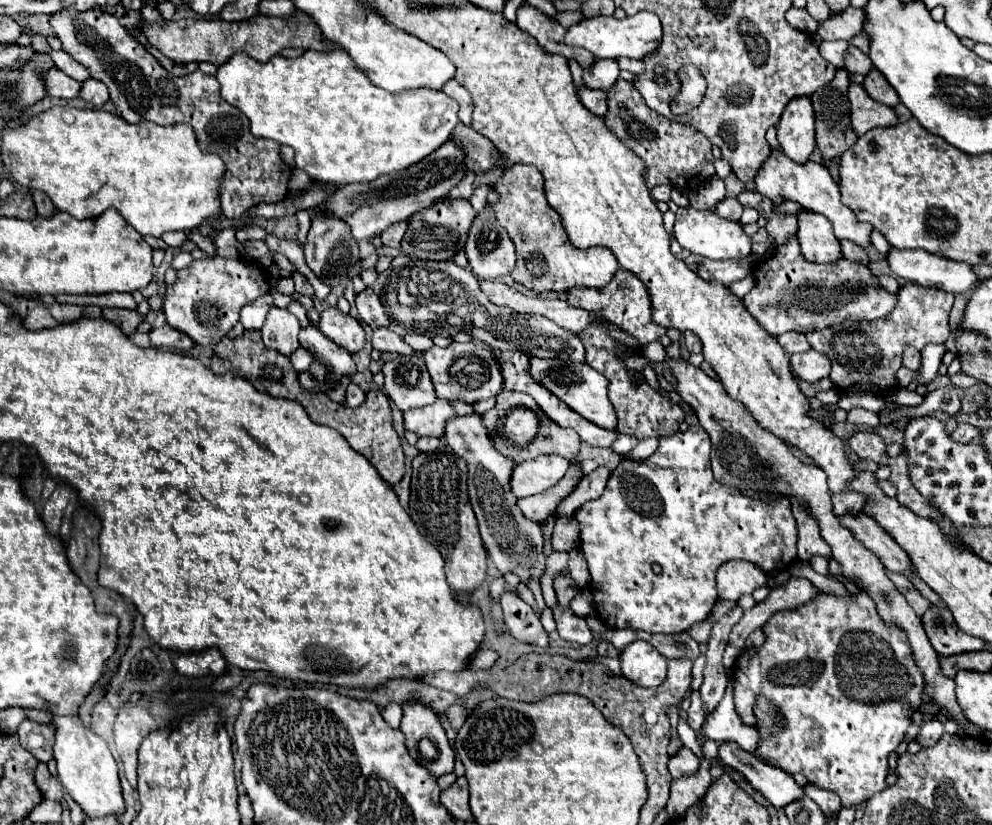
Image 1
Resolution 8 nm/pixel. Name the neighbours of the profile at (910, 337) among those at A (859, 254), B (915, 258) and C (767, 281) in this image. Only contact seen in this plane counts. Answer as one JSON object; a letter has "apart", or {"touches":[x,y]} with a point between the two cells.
{"A":"apart","B":{"touches":[928,286]},"C":{"touches":[884,315]}}

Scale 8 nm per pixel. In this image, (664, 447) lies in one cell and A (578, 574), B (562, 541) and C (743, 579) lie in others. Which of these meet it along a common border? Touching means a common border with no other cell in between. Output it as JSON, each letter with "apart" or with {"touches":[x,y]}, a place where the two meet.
{"A":{"touches":[587,564]},"B":{"touches":[579,527]},"C":{"touches":[736,560]}}

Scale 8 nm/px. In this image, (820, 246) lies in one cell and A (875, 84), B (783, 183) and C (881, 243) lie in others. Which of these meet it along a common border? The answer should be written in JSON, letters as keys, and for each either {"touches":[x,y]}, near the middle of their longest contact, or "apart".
{"A":"apart","B":{"touches":[827,219]},"C":"apart"}

